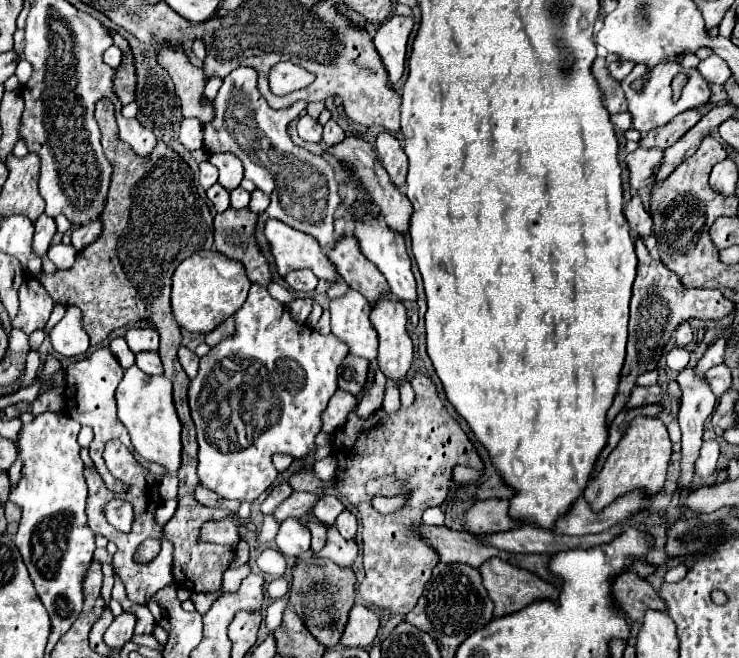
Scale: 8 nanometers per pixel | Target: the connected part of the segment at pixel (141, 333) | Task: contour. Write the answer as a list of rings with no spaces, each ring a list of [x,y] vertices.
[[[128,329],[126,341],[134,353],[158,351],[158,331],[156,329]]]

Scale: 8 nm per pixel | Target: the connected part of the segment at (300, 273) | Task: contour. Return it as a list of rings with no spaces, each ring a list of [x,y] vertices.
[[[298,269],[298,271],[290,271],[284,277],[284,281],[294,293],[312,293],[316,289],[318,277],[310,269]]]

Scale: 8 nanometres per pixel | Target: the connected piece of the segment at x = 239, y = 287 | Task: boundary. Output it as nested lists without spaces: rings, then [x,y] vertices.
[[[214,250],[197,251],[186,257],[172,275],[172,313],[180,327],[190,333],[210,333],[226,317],[234,315],[246,301],[250,281],[244,271],[234,277],[222,277],[216,267],[221,267],[224,255]]]

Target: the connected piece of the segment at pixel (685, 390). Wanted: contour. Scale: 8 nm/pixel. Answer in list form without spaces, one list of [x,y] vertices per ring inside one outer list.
[[[686,367],[678,379],[676,379],[682,387],[682,399],[680,399],[680,413],[678,413],[678,423],[680,423],[680,431],[682,431],[682,461],[680,461],[680,479],[678,479],[678,489],[680,491],[692,491],[692,481],[694,481],[694,463],[698,459],[700,453],[700,445],[702,445],[702,433],[704,433],[704,421],[712,415],[714,405],[716,405],[716,397],[710,391],[708,379],[706,375],[698,375],[694,367]]]

